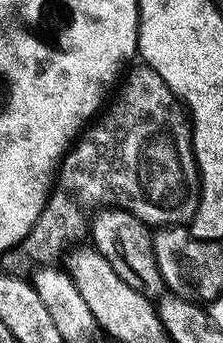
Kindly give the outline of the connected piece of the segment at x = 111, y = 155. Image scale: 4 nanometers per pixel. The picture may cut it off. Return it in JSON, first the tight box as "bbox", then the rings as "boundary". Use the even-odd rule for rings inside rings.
{"bbox":[21,64,201,264],"boundary":[[[146,64],[140,65],[140,70],[133,70],[126,75],[127,83],[126,78],[122,83],[124,86],[119,99],[115,103],[112,101],[102,117],[67,151],[61,170],[64,175],[72,174],[87,185],[80,188],[79,195],[75,198],[76,208],[83,211],[80,212],[79,218],[75,218],[73,211],[63,210],[52,218],[44,216],[37,220],[33,232],[27,237],[21,250],[31,258],[40,258],[43,261],[40,263],[51,264],[55,262],[54,258],[62,259],[65,251],[71,246],[70,242],[75,238],[75,230],[79,234],[88,233],[92,213],[98,208],[118,207],[120,210],[127,210],[150,228],[186,227],[195,220],[201,197],[201,167],[195,159],[195,146],[191,142],[191,119],[181,99],[169,88],[169,84],[165,84],[165,80],[161,80],[161,76],[157,76],[157,72],[153,72]],[[179,140],[179,208],[173,212],[163,212],[151,206],[151,202],[147,200],[145,192],[141,190],[141,184],[135,178],[135,166],[137,158],[153,158],[155,142]],[[98,178],[99,187],[94,190],[91,185]]]}

